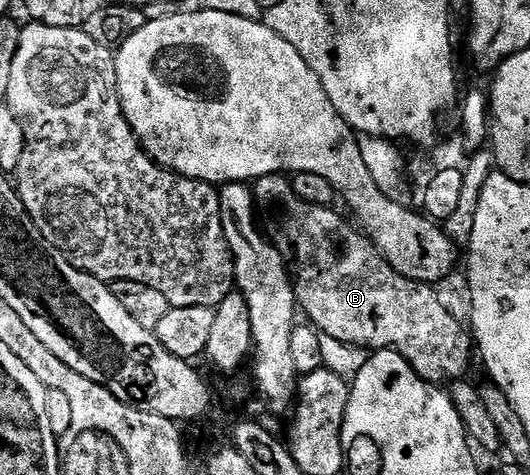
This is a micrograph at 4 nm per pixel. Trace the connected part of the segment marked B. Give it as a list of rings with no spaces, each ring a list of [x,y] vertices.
[[[284,174],[265,175],[251,187],[253,206],[259,212],[264,226],[273,231],[297,231],[293,251],[302,267],[295,271],[295,290],[298,308],[308,322],[321,334],[335,337],[347,345],[359,345],[373,351],[399,353],[415,369],[425,383],[448,385],[454,379],[465,379],[469,362],[475,359],[475,344],[470,332],[447,313],[445,300],[428,283],[416,283],[391,269],[391,265],[364,234],[349,235],[342,241],[342,251],[333,248],[333,238],[341,231],[341,219],[329,207],[316,207],[303,201],[295,193],[292,182]]]

